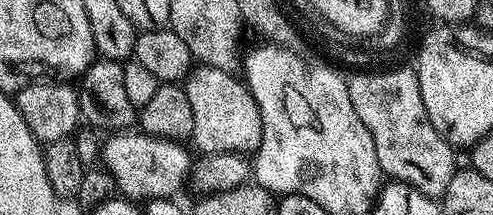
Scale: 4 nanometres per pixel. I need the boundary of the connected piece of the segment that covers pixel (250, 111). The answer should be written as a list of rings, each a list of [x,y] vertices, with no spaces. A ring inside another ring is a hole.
[[[200,64],[188,73],[182,87],[186,98],[190,98],[190,110],[194,110],[191,143],[197,144],[201,153],[255,153],[262,142],[262,114],[239,75]]]

